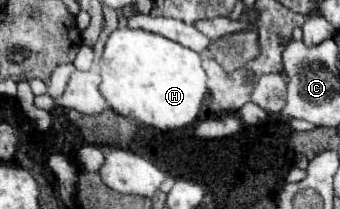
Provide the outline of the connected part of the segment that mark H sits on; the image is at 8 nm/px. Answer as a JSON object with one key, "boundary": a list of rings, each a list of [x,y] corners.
{"boundary":[[[119,25],[107,39],[101,57],[101,95],[111,109],[143,125],[173,131],[193,123],[207,93],[201,55],[163,35]]]}

